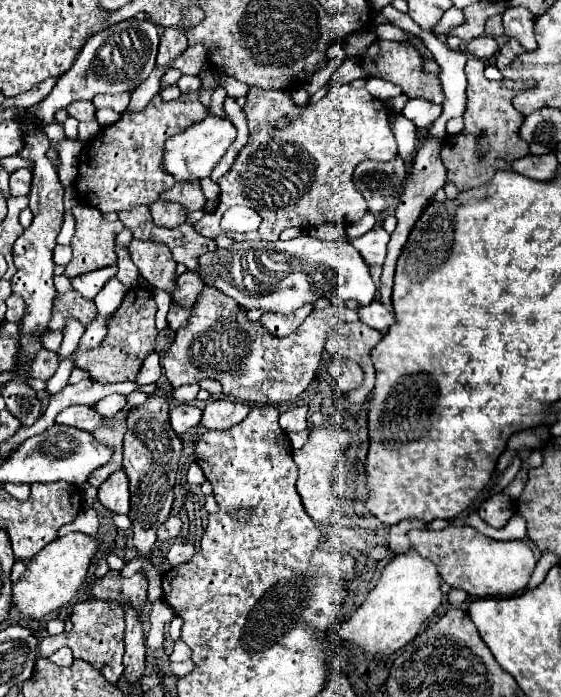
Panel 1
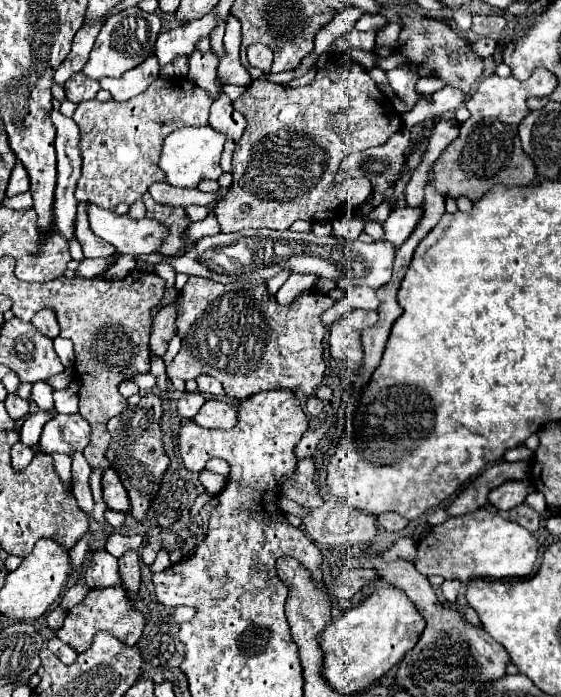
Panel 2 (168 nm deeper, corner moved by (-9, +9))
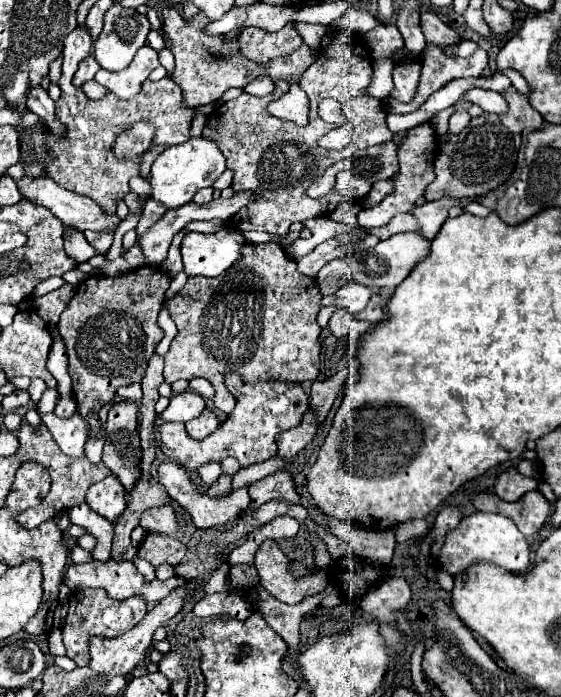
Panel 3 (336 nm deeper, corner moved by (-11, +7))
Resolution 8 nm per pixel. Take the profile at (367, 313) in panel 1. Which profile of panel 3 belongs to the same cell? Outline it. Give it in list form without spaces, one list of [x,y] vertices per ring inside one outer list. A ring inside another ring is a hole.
[[[348,283],[348,285],[344,285],[342,289],[338,289],[334,293],[334,297],[336,297],[334,305],[344,307],[344,309],[348,309],[352,313],[358,313],[358,311],[362,311],[366,307],[370,295],[372,295],[372,291],[368,287],[360,285],[360,283]]]

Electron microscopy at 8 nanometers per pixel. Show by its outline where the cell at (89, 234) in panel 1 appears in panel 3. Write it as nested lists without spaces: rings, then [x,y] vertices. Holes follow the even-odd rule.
[[[84,231],[84,237],[88,239],[88,243],[98,251],[98,253],[106,253],[112,245],[112,231]]]

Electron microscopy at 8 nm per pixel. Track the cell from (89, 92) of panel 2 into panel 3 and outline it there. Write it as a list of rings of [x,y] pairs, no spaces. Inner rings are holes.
[[[88,55],[84,61],[80,61],[78,71],[76,71],[76,75],[74,75],[72,83],[74,83],[76,87],[80,87],[84,81],[94,79],[94,75],[96,75],[96,71],[98,71],[98,69],[100,69],[100,65],[96,65],[96,59],[94,59],[92,55]]]

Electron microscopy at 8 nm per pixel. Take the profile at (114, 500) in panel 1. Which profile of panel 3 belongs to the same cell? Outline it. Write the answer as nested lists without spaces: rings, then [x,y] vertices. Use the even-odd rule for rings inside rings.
[[[108,475],[88,489],[86,503],[104,519],[114,521],[126,509],[126,489],[120,485],[116,475]]]

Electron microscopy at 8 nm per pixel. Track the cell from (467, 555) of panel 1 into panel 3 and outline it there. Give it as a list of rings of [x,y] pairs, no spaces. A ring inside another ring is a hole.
[[[472,513],[460,521],[456,529],[452,529],[446,535],[446,543],[440,551],[438,563],[442,569],[446,569],[450,575],[456,575],[464,571],[468,565],[476,561],[492,561],[506,571],[512,573],[524,573],[530,567],[530,547],[524,539],[524,535],[508,521],[506,517],[500,517],[498,513]]]

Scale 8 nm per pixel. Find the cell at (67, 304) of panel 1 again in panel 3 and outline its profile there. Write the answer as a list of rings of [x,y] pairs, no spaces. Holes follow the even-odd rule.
[[[142,265],[138,269],[132,269],[126,275],[120,277],[104,277],[104,275],[92,275],[86,277],[78,287],[60,315],[58,331],[64,337],[68,359],[70,359],[70,377],[72,377],[72,391],[76,395],[78,411],[90,419],[90,431],[98,425],[98,411],[116,395],[116,389],[122,385],[130,385],[136,381],[142,381],[148,361],[154,355],[154,349],[158,341],[164,337],[164,331],[158,327],[158,313],[162,307],[162,301],[166,297],[166,291],[170,287],[170,277],[162,267],[154,265]]]

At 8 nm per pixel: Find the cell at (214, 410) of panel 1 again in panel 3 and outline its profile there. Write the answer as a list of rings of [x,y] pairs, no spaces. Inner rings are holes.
[[[204,409],[204,411],[200,413],[200,417],[196,417],[196,419],[192,419],[192,421],[186,423],[186,433],[188,433],[192,439],[204,439],[204,437],[208,437],[210,433],[214,433],[216,429],[218,429],[218,419],[216,419],[216,415],[214,415],[212,411],[208,411],[208,409]]]

